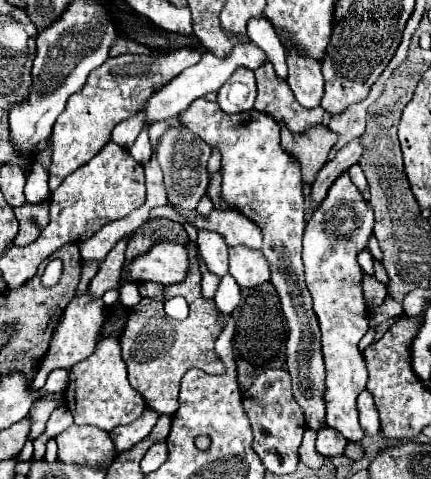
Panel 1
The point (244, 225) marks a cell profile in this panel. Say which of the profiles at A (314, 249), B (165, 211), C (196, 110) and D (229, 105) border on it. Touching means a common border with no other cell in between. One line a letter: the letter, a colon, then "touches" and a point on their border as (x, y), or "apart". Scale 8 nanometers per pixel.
A: apart
B: touches (186, 218)
C: touches (252, 221)
D: apart

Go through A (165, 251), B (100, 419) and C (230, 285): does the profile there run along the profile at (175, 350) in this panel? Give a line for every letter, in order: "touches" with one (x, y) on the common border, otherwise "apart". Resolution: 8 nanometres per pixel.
A: touches (186, 270)
B: touches (127, 373)
C: touches (216, 306)

